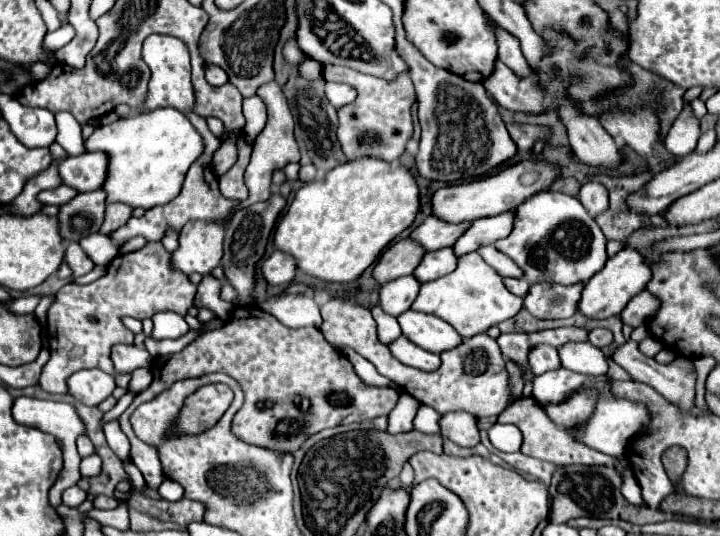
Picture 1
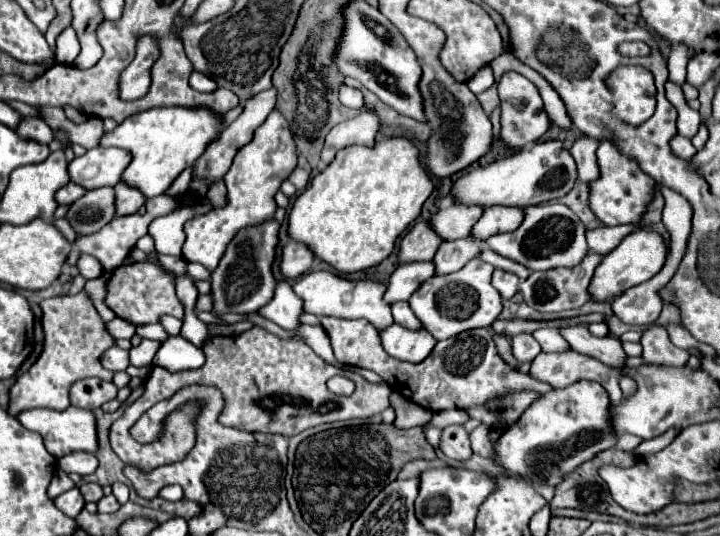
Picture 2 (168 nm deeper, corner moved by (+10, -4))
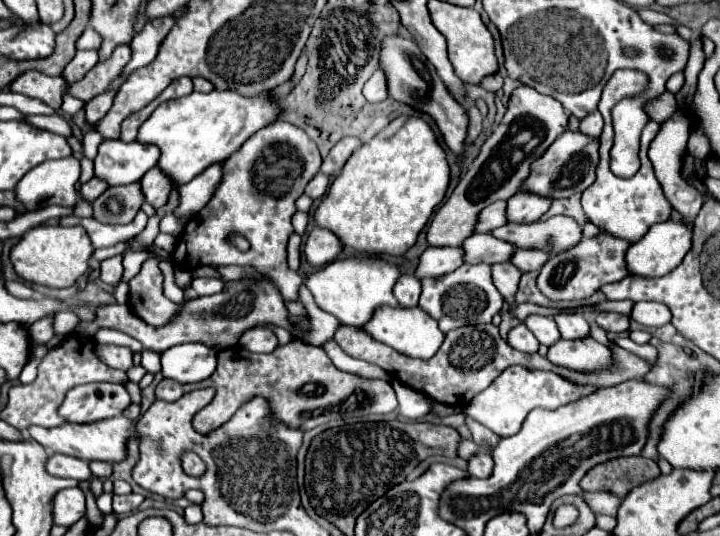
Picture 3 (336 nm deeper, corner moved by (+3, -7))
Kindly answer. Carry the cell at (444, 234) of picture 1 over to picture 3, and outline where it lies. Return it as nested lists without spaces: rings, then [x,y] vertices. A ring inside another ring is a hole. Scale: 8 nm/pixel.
[[[494,201],[492,205],[488,205],[480,213],[476,233],[490,233],[494,227],[500,227],[504,223],[508,223],[508,219],[506,219],[506,201]]]

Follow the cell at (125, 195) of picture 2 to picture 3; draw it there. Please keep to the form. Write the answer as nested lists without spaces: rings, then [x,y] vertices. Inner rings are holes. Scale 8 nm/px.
[[[154,167],[152,171],[148,171],[144,177],[142,177],[142,187],[144,187],[144,195],[146,195],[146,201],[160,209],[168,203],[168,195],[170,191],[176,187],[172,183],[172,179],[160,171],[160,167]]]

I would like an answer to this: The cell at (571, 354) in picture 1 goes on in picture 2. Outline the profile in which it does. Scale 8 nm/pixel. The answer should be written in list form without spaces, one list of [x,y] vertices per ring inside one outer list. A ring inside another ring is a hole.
[[[541,328],[533,336],[541,344],[541,350],[543,352],[567,352],[567,350],[571,350],[569,344],[567,344],[567,340],[557,330]]]

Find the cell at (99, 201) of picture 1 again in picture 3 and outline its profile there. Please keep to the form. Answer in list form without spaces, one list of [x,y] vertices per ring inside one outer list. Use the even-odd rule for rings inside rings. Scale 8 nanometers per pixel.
[[[140,181],[122,185],[122,187],[108,187],[104,195],[100,195],[94,207],[94,219],[102,223],[130,223],[144,203],[144,193]]]

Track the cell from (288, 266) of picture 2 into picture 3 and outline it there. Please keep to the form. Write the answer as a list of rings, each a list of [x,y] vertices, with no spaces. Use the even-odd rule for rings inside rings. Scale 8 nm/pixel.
[[[314,227],[304,245],[304,257],[314,267],[322,267],[328,261],[334,261],[340,251],[342,251],[340,239],[332,231],[322,227]]]

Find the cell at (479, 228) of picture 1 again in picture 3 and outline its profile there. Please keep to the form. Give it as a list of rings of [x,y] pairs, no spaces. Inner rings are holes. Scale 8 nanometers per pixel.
[[[518,191],[512,199],[508,199],[508,221],[534,223],[550,209],[550,203],[552,199],[548,197],[530,191]]]

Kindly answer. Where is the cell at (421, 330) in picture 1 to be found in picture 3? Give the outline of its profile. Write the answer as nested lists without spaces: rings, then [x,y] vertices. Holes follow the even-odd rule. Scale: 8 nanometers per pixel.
[[[400,275],[394,285],[394,295],[402,307],[418,305],[420,297],[420,281],[416,275]]]

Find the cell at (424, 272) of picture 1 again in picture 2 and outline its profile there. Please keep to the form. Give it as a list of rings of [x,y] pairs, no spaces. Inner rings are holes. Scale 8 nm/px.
[[[461,238],[461,240],[453,240],[453,242],[443,242],[433,256],[435,274],[443,276],[443,274],[457,272],[471,258],[475,258],[477,252],[481,252],[481,242],[475,238]]]

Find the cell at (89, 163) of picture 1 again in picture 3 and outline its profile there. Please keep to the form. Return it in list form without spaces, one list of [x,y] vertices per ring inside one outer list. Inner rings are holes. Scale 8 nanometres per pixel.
[[[104,141],[94,161],[96,177],[108,181],[108,185],[128,185],[140,181],[144,173],[156,167],[160,149],[146,143]]]

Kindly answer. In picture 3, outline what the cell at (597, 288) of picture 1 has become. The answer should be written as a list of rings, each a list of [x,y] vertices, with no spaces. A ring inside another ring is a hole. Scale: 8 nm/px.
[[[664,221],[656,223],[640,241],[632,243],[628,249],[628,269],[634,275],[644,275],[644,277],[662,277],[670,273],[676,265],[682,263],[684,255],[692,247],[692,227],[686,225],[684,221]]]

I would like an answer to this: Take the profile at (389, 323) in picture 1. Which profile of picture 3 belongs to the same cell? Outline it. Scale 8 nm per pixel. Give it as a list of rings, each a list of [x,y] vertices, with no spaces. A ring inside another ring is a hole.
[[[348,257],[348,259],[336,259],[312,273],[306,273],[304,283],[322,311],[334,315],[344,325],[360,327],[366,319],[370,319],[376,307],[398,305],[392,293],[392,287],[398,277],[400,277],[400,269],[380,257]]]

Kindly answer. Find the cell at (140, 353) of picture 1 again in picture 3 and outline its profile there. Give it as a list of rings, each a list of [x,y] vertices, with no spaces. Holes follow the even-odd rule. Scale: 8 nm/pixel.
[[[96,343],[96,355],[100,361],[104,361],[108,367],[128,371],[132,367],[132,351],[128,347],[118,347],[118,345],[102,345]]]

